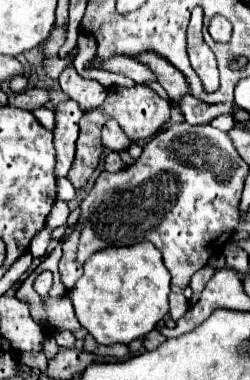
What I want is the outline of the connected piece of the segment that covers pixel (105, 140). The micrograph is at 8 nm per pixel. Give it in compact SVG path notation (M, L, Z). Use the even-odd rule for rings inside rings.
M108 118L106 124L102 126L102 144L104 144L108 150L120 152L120 150L126 150L126 148L130 146L130 140L128 140L126 134L122 132L122 128L116 124L116 120Z

